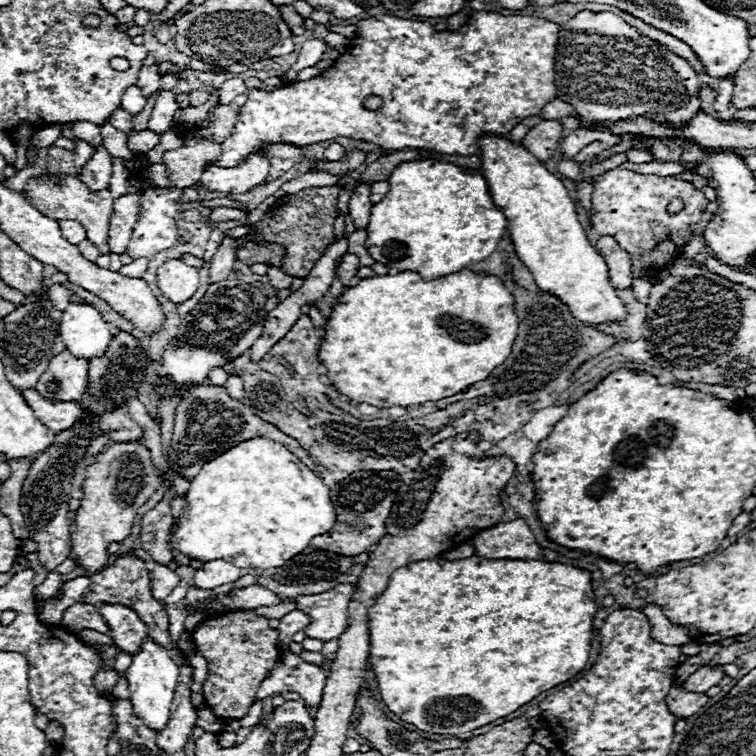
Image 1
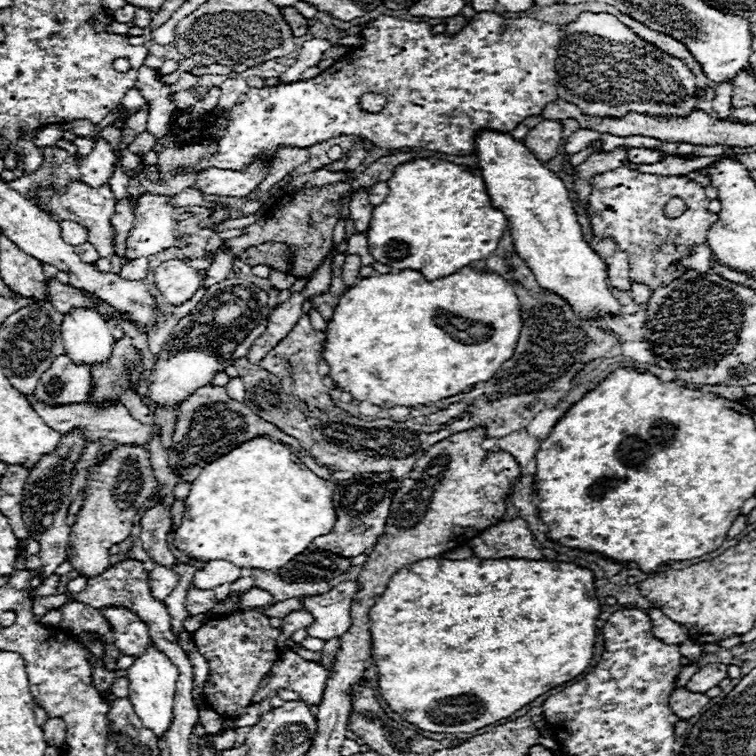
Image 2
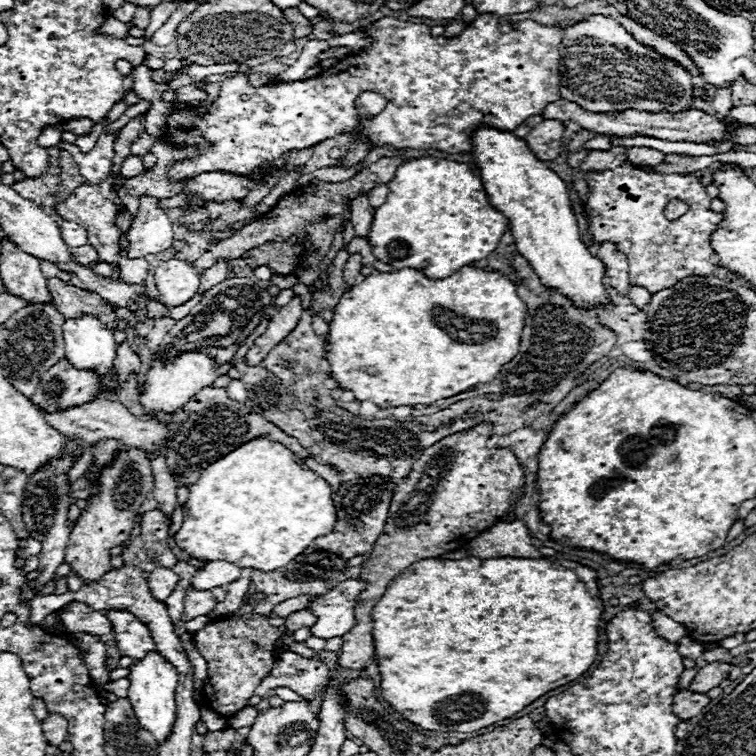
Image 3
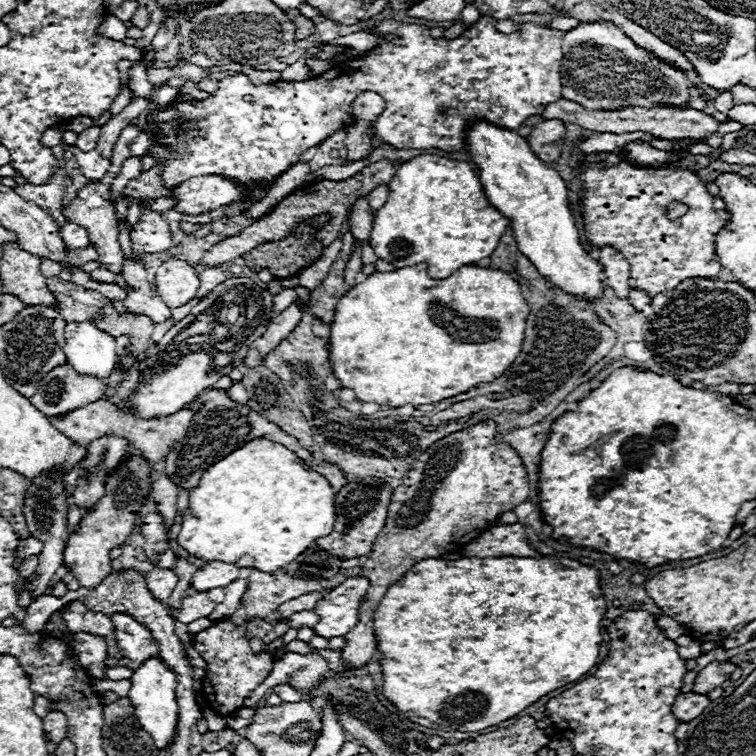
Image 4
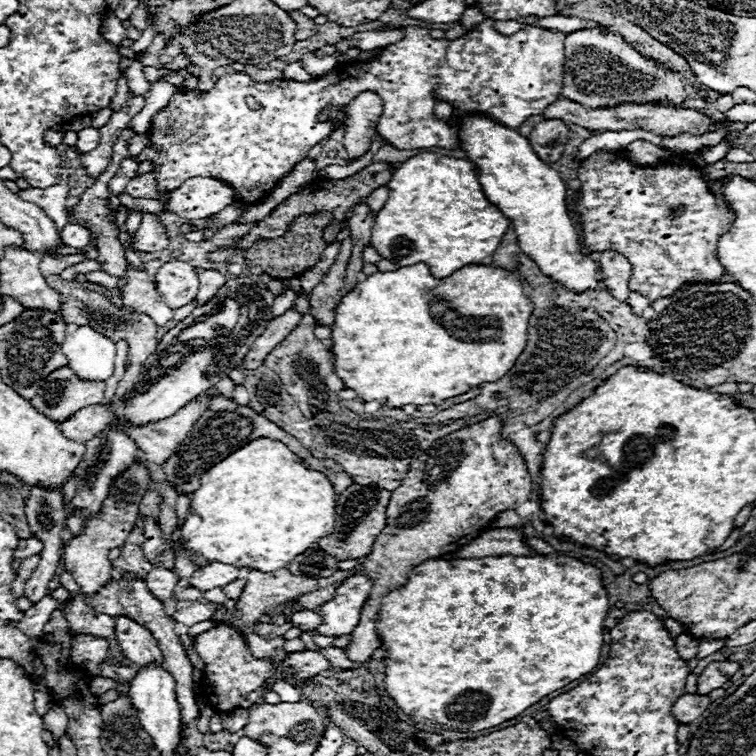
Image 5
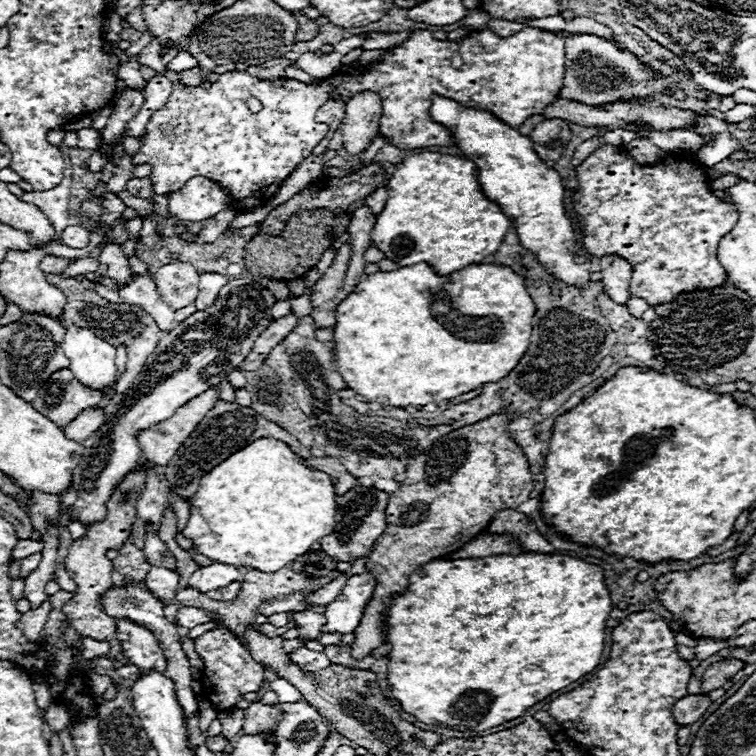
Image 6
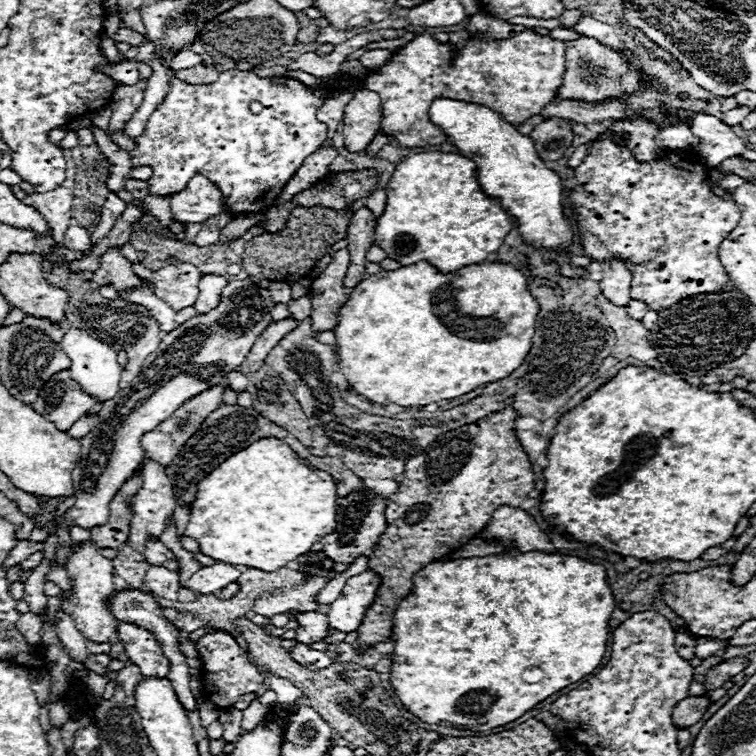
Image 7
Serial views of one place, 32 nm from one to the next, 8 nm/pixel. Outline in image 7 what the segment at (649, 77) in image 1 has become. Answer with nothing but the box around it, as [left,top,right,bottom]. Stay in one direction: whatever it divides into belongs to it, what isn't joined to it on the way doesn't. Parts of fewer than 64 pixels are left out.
[558,36,642,102]

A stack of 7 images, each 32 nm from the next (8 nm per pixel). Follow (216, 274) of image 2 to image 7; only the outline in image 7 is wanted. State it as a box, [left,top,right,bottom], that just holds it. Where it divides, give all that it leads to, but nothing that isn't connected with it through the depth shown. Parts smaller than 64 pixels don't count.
[194,274,228,312]

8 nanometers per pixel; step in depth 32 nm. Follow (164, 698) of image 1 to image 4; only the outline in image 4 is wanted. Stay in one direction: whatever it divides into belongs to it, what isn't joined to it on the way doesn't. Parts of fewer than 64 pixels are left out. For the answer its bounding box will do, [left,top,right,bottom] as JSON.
[128,658,178,748]

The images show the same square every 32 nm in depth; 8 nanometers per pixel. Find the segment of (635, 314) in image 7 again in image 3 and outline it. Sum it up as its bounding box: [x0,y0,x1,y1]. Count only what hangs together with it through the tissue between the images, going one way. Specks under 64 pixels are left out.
[630,286,650,308]

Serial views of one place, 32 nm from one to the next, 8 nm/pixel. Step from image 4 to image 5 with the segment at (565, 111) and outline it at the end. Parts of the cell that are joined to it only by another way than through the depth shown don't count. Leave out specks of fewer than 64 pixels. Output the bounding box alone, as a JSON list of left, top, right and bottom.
[544,100,714,136]

